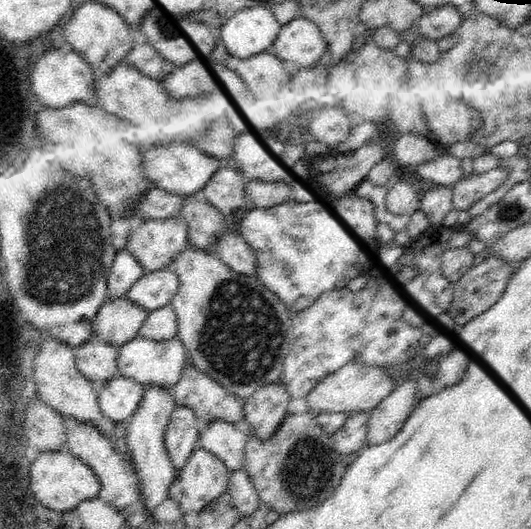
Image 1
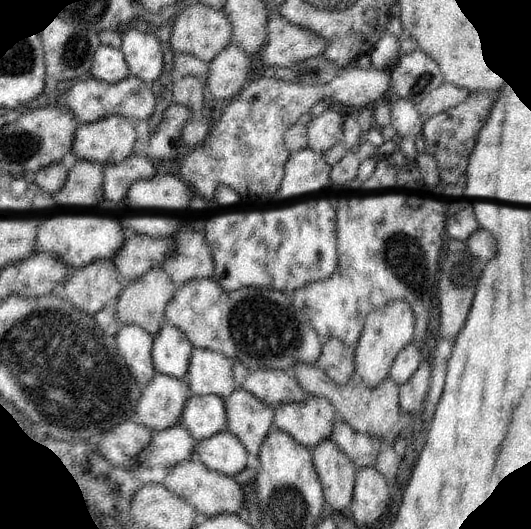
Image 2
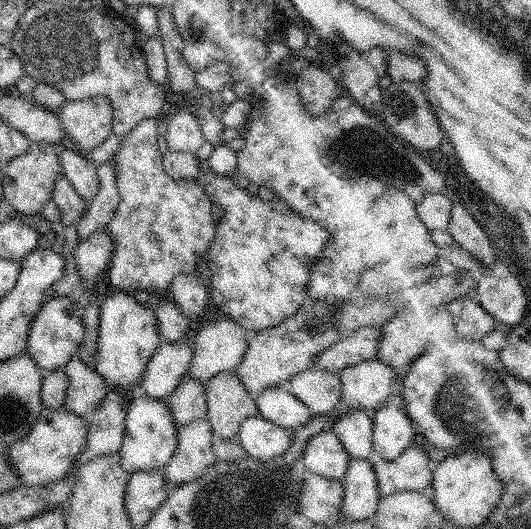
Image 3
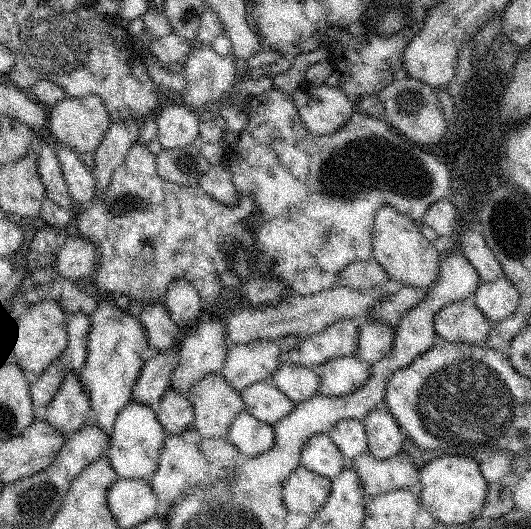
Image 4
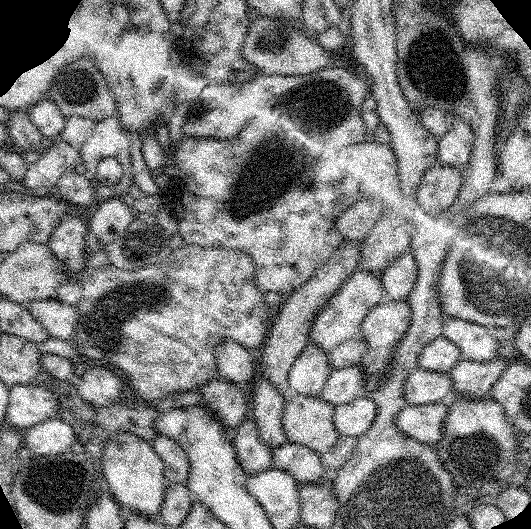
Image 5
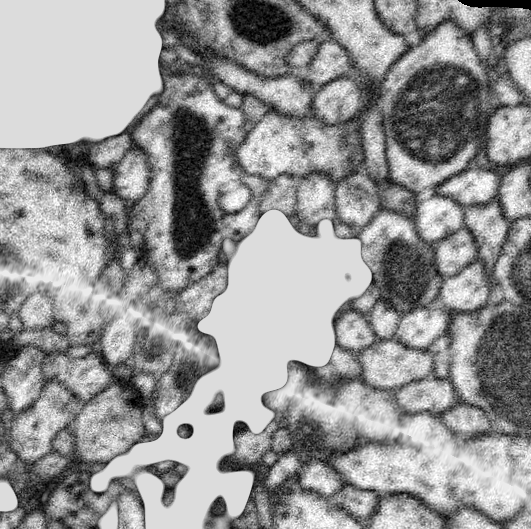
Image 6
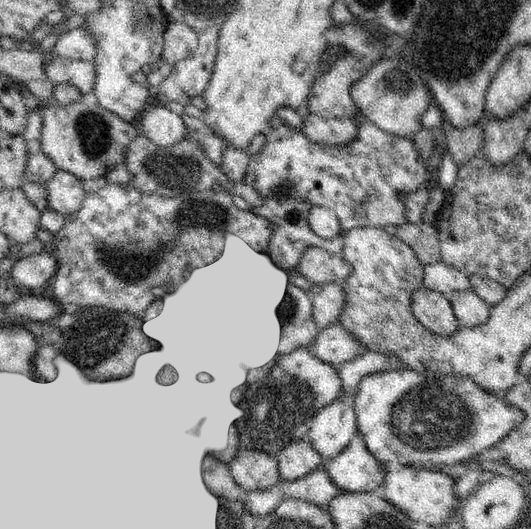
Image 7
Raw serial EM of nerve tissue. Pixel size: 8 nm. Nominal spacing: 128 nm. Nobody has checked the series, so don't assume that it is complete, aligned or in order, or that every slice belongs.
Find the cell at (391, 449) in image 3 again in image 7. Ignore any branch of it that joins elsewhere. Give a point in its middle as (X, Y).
(356, 470)

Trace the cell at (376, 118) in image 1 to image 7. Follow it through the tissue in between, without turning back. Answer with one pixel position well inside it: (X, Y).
(66, 195)

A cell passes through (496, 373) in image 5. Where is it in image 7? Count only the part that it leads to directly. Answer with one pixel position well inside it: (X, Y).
(214, 478)

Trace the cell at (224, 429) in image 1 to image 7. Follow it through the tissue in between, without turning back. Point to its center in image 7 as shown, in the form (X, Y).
(336, 345)

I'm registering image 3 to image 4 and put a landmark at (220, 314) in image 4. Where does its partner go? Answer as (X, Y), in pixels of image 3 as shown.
(224, 319)

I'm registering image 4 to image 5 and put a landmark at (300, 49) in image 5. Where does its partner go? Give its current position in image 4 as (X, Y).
(425, 114)

